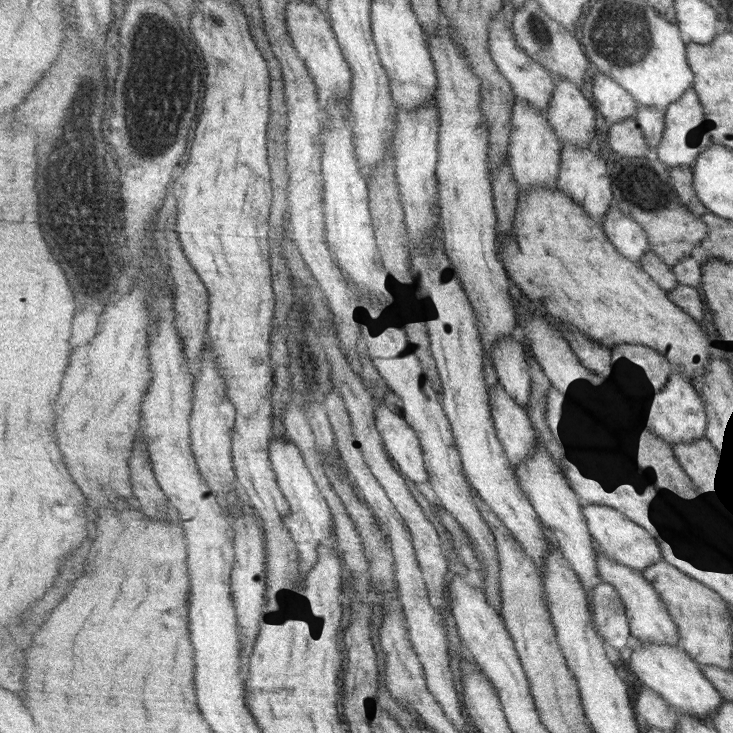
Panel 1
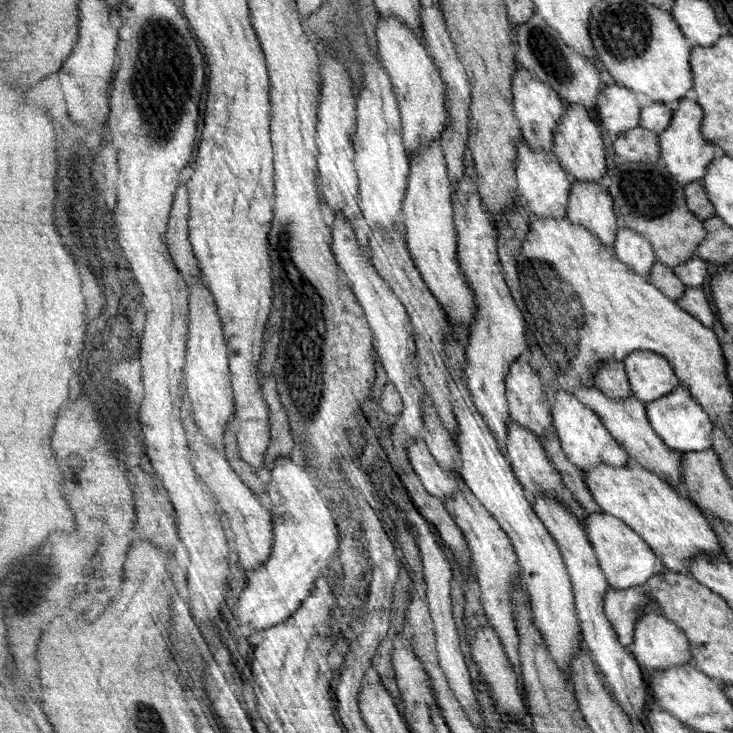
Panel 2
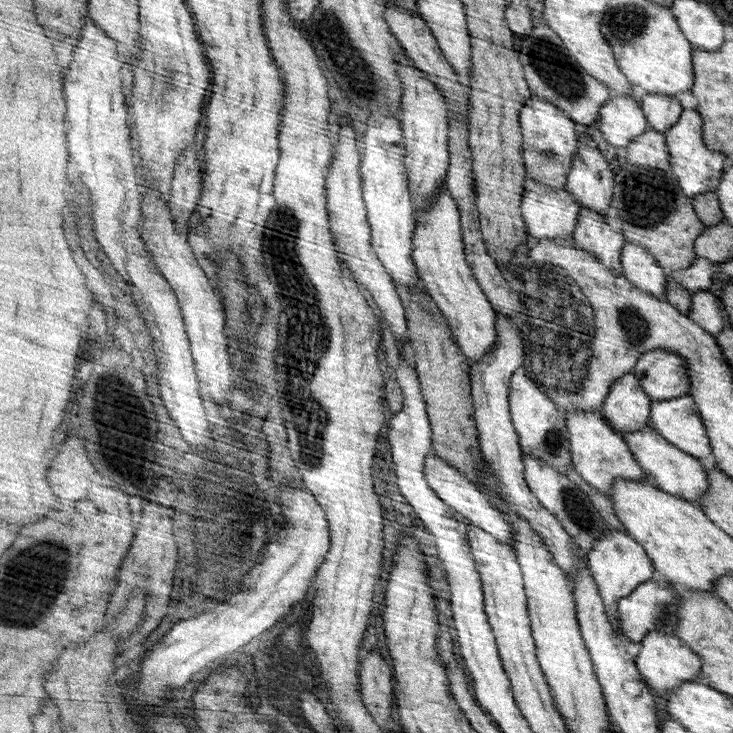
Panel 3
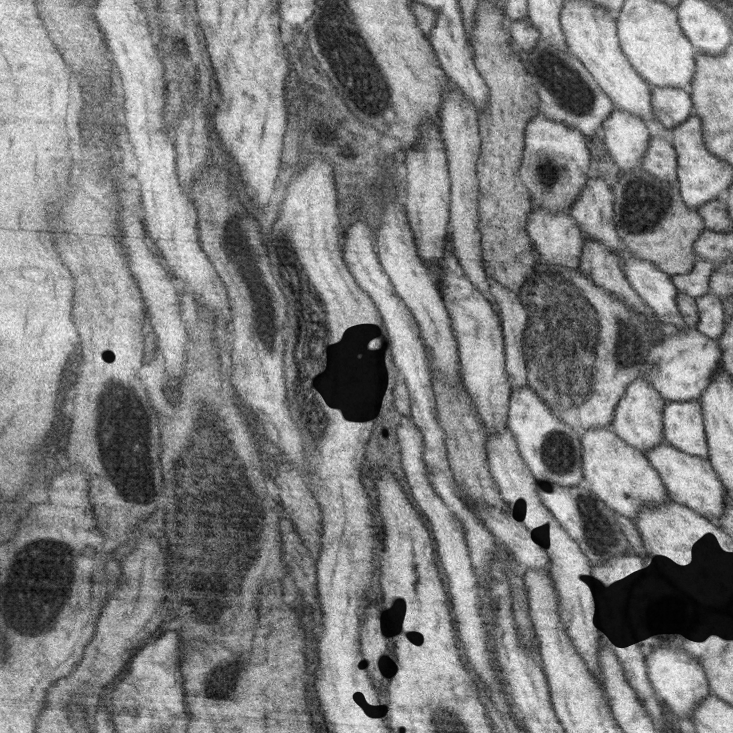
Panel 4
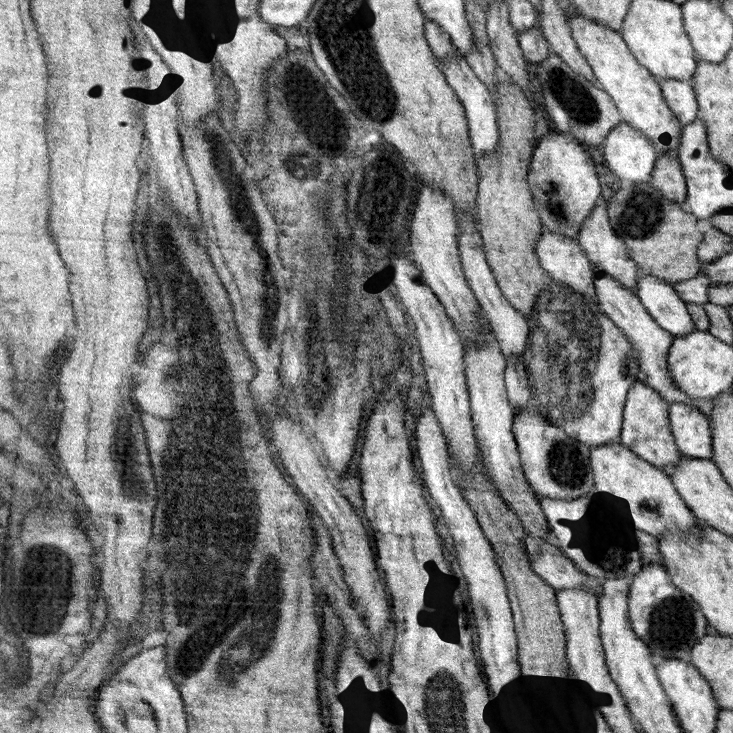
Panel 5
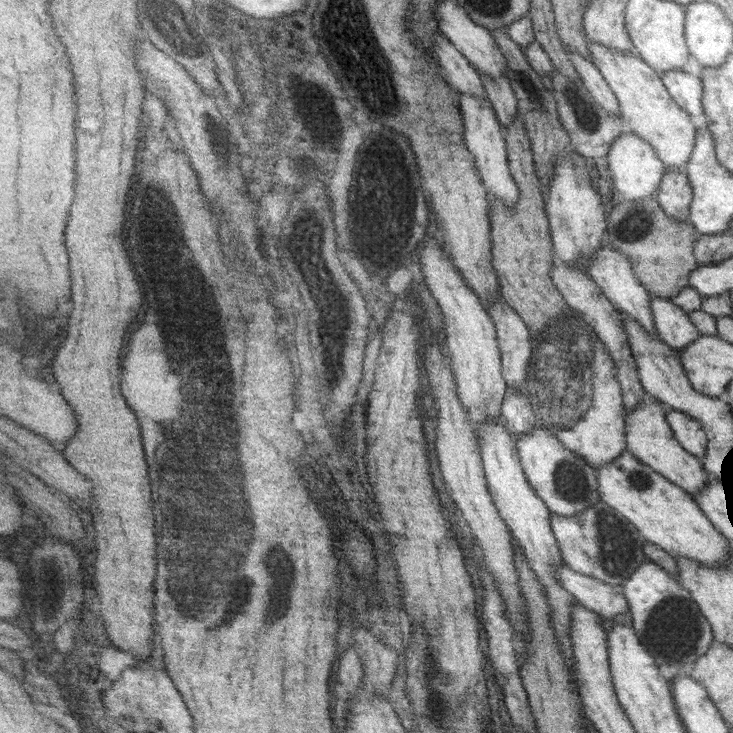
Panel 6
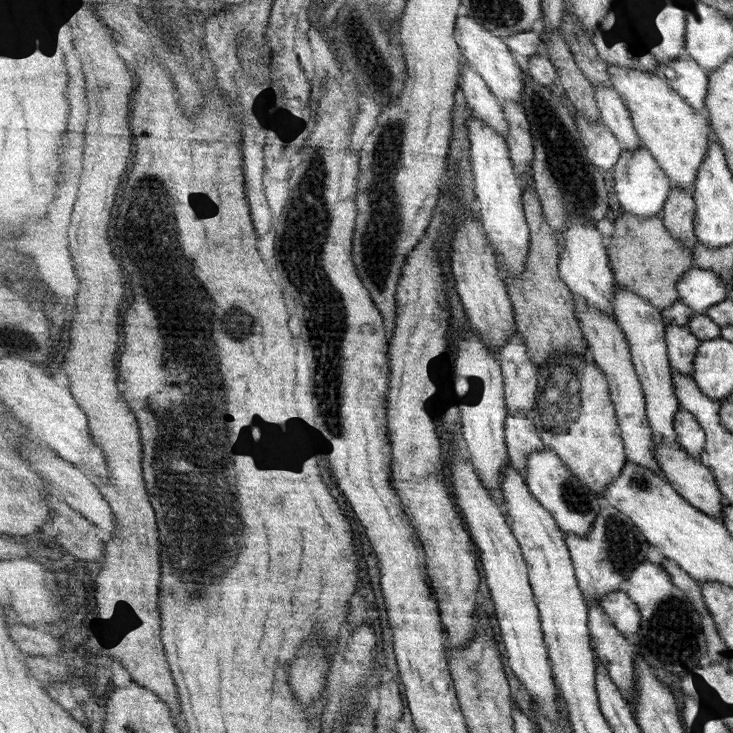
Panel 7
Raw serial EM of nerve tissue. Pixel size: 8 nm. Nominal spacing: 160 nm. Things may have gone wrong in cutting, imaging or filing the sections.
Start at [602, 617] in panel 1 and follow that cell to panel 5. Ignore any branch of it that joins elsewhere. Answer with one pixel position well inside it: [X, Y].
[673, 624]

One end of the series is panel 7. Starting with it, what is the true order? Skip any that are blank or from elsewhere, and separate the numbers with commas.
7, 6, 5, 4, 3, 2, 1

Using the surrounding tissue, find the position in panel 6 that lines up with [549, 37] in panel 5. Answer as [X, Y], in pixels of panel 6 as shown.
[549, 37]

